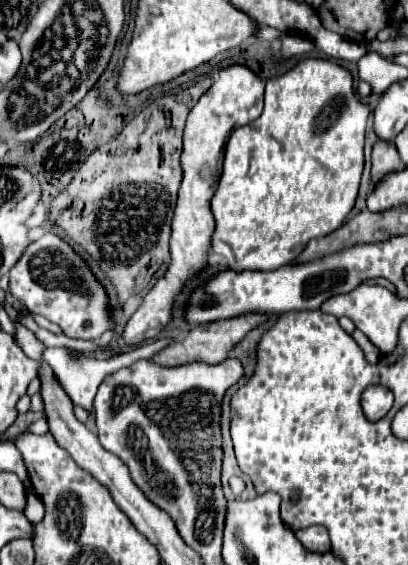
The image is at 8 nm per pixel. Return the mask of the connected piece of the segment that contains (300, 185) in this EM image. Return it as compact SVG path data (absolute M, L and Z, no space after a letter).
M304 59L304 61L296 63L292 69L288 69L284 75L270 77L266 81L266 99L264 99L262 115L256 121L252 121L250 125L238 127L228 139L220 185L218 185L216 195L212 197L212 213L216 219L216 231L212 237L212 251L224 255L228 259L230 269L234 269L234 271L244 271L244 269L258 269L258 271L270 271L272 269L274 271L274 269L290 263L292 259L296 259L310 239L336 231L344 223L346 215L352 211L356 195L358 195L358 185L360 185L362 167L364 167L366 123L368 123L370 113L372 113L372 107L366 101L358 99L358 95L354 91L352 73L344 67L340 67L338 63L332 63L326 59Z

